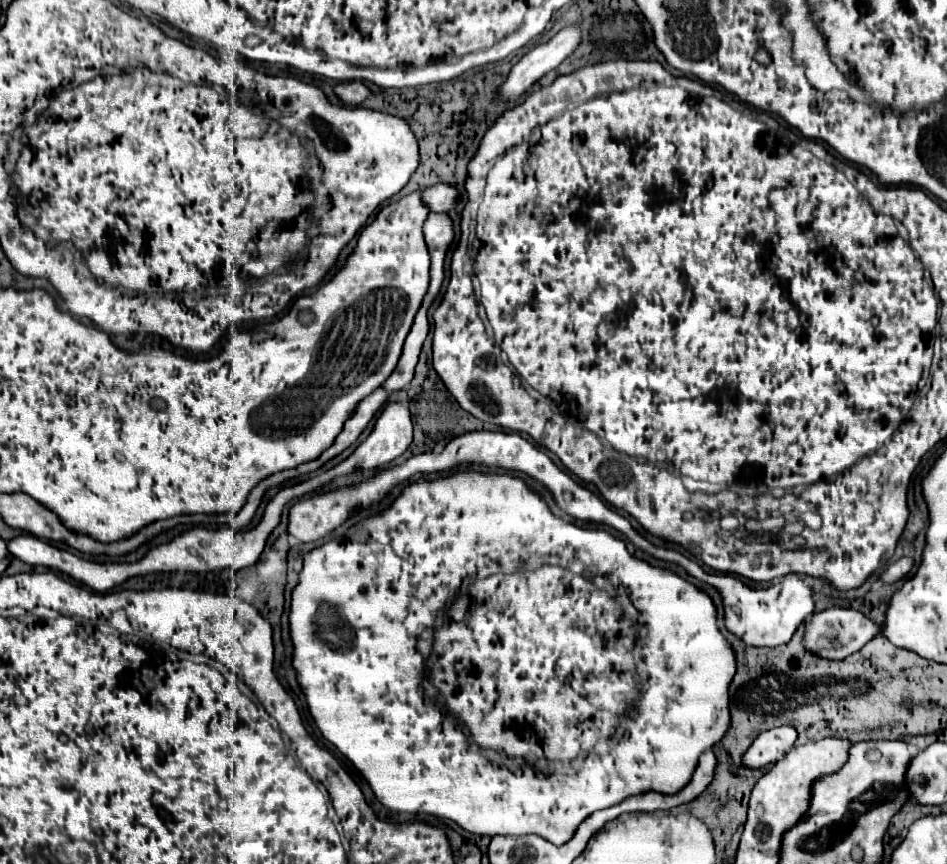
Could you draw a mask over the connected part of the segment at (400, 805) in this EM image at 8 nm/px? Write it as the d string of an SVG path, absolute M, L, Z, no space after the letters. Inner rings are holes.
M455 472L437 480L417 480L403 488L403 492L391 502L387 510L381 514L373 514L357 524L353 524L343 538L333 538L325 542L319 548L313 548L303 558L303 570L299 572L299 584L291 592L291 612L289 612L289 636L293 642L293 668L297 674L297 682L307 698L309 712L321 730L321 734L347 758L353 762L353 766L363 774L363 778L373 788L377 800L389 808L395 814L429 814L445 820L453 820L459 828L463 828L469 834L487 834L487 836L525 836L525 834L537 834L545 840L549 840L555 846L561 846L573 838L579 824L589 818L595 810L605 810L629 796L639 796L645 792L661 792L661 794L677 794L685 784L689 784L699 756L713 748L731 728L731 708L729 708L729 688L731 680L735 676L735 650L731 642L721 634L717 626L717 608L709 594L687 582L685 578L677 576L673 570L657 568L647 564L641 558L635 558L627 552L625 542L615 538L613 534L605 530L587 530L577 528L573 522L567 522L559 516L555 516L549 506L545 504L543 496L529 488L529 484L511 474L491 474L491 472ZM541 558L550 564L541 564L535 570L519 568L515 570L517 562L528 563L528 560ZM611 584L614 584L616 592L623 593L621 596L631 596L635 602L635 608L639 610L639 620L645 624L639 630L637 624L623 616L623 608L619 604L619 596L611 596L605 592ZM439 610L445 610L443 626L433 632L433 658L425 666L425 658L417 654L415 644L417 636L425 626L433 624L433 618ZM635 660L641 663L641 667L647 668L649 682L641 684L641 696L639 696L639 682L635 680ZM429 678L429 682L439 690L439 706L447 710L451 716L443 716L439 710L431 708L425 700L425 694L421 690L421 680ZM621 718L631 718L631 724L625 726L623 740L619 740L617 748L613 748L607 756L597 756L589 753L585 759L585 768L574 776L565 774L553 774L546 776L544 772L547 762L573 762L583 752L589 752L599 738L613 738L621 726ZM455 724L463 724L471 740L479 746L479 750L493 750L501 756L507 756L511 760L529 760L525 762L525 772L505 772L499 764L493 764L487 754L467 748L463 732Z

